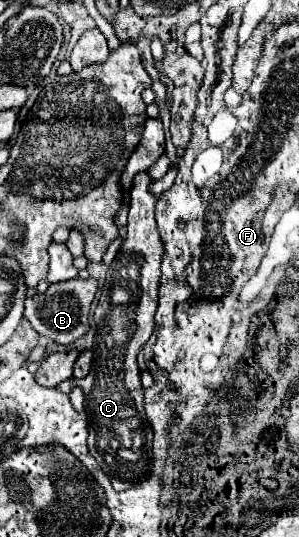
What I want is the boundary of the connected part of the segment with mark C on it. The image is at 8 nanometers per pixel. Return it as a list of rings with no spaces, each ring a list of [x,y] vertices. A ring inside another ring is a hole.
[[[139,173],[133,179],[131,187],[131,209],[127,219],[127,239],[123,241],[117,257],[109,265],[107,271],[107,283],[103,289],[103,295],[99,297],[97,309],[95,309],[95,323],[97,323],[97,335],[93,345],[93,363],[87,377],[75,381],[83,393],[85,393],[85,413],[89,419],[89,451],[103,469],[103,473],[109,477],[115,491],[125,491],[135,487],[139,481],[145,481],[153,469],[151,461],[151,449],[153,449],[153,427],[147,421],[145,407],[143,407],[143,387],[139,377],[139,365],[137,365],[137,353],[147,343],[147,339],[153,333],[155,327],[155,311],[157,311],[157,289],[159,289],[159,265],[163,257],[163,243],[157,233],[155,223],[155,203],[157,199],[149,193],[151,179],[147,173]],[[111,295],[131,295],[129,303],[113,303]]]

